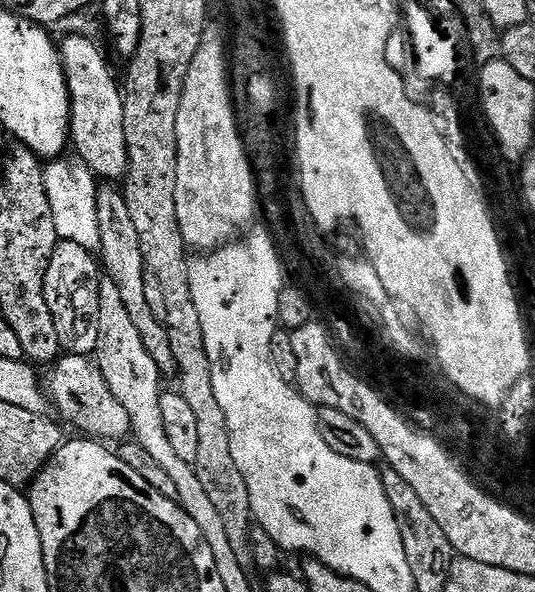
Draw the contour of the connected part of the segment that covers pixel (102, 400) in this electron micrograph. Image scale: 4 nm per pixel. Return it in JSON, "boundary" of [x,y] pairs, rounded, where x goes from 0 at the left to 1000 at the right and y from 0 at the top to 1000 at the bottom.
{"boundary":[[[118,598],[103,610],[93,628],[95,637],[84,642],[84,660],[101,694],[105,689],[136,721],[150,723],[157,738],[194,747],[245,736],[241,698],[234,694],[234,686],[226,686],[226,679],[219,679],[219,672],[211,672],[211,659],[204,659],[204,645],[196,645],[176,606]]]}

